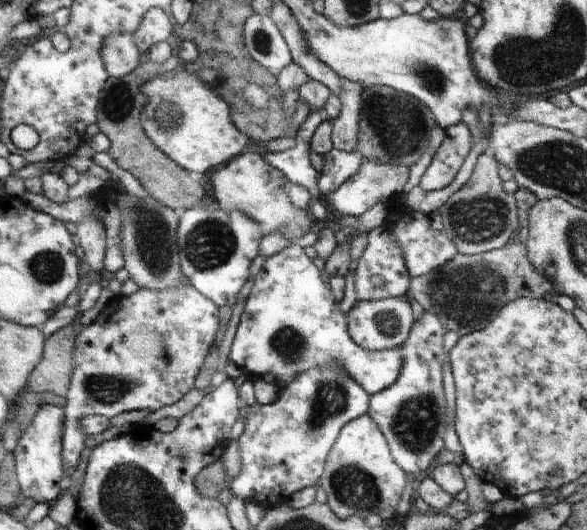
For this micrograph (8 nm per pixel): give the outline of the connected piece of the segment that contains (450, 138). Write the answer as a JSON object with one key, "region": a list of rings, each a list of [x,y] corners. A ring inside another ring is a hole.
{"region":[[[457,123],[443,130],[445,131],[443,143],[437,149],[431,165],[421,175],[421,181],[419,181],[419,186],[424,191],[441,190],[448,187],[472,147],[473,137],[465,123]]]}

